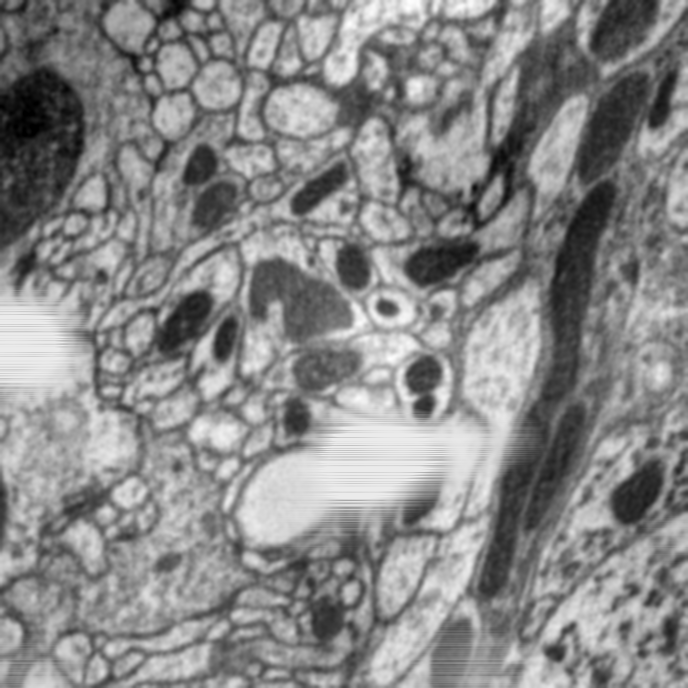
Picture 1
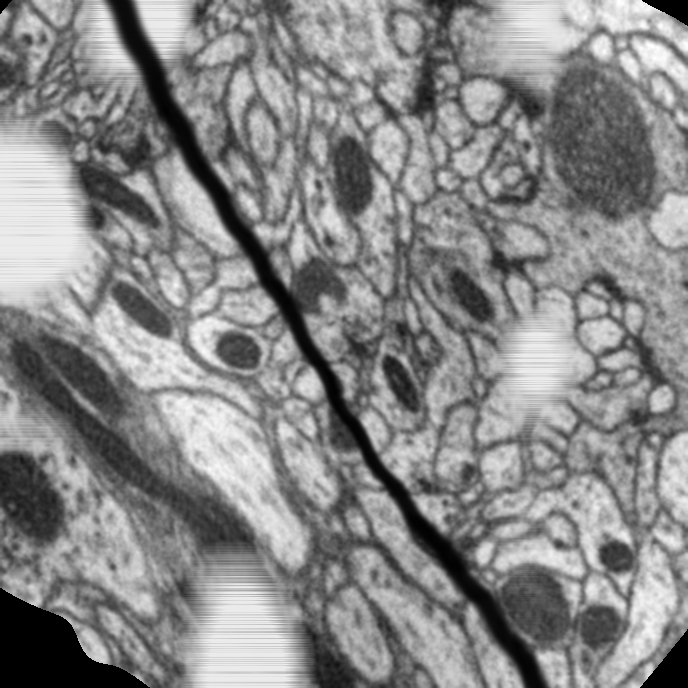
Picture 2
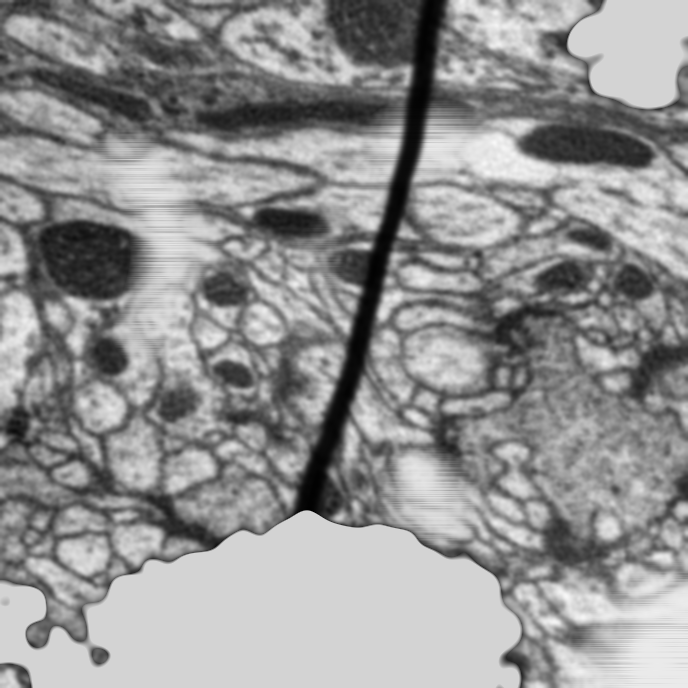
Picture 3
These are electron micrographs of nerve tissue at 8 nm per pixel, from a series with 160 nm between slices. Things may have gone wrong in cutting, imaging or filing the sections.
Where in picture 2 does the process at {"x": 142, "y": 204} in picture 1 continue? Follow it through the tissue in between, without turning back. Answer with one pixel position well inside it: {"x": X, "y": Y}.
{"x": 513, "y": 240}

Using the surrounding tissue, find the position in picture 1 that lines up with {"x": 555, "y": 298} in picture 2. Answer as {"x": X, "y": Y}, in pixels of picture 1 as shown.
{"x": 160, "y": 111}

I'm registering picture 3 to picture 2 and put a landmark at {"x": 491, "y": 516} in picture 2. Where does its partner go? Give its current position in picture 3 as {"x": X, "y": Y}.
{"x": 51, "y": 347}

